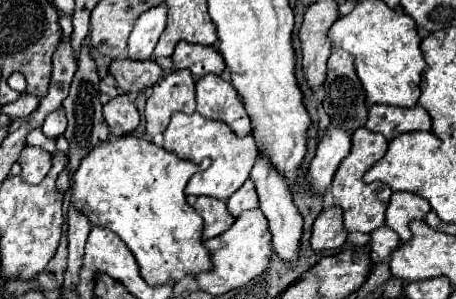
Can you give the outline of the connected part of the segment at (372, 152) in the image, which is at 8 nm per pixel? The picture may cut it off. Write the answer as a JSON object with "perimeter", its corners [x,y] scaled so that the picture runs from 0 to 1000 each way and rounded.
{"perimeter":[[[800,425],[783,431],[774,445],[774,498],[761,518],[761,532],[748,545],[730,612],[726,612],[726,645],[735,666],[735,686],[752,692],[752,726],[757,726],[757,759],[761,773],[792,773],[792,779],[818,779],[827,759],[844,753],[844,699],[857,666],[857,632],[840,612],[831,619],[809,619],[796,605],[796,585],[818,545],[827,545],[844,505],[849,505],[853,472],[836,445],[818,445]]]}

